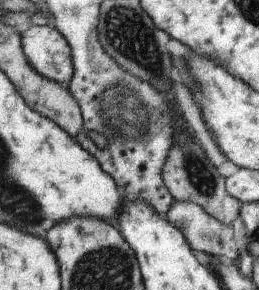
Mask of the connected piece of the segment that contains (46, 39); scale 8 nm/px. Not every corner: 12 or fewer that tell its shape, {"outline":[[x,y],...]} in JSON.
{"outline":[[51,23],[21,36],[27,62],[68,88],[71,48]]}

